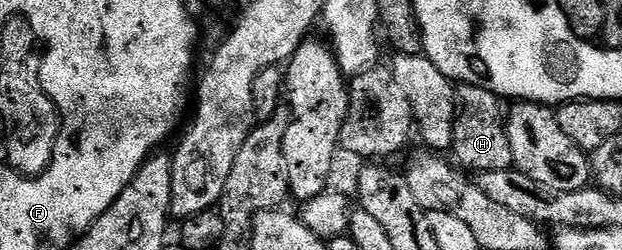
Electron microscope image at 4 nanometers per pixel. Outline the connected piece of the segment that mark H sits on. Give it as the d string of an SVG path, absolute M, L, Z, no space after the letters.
M462 84L457 87L456 97L458 118L454 121L452 154L455 154L453 157L457 165L467 171L474 170L473 172L500 172L511 169L514 161L512 144L508 144L506 131L507 115L504 113L504 106L498 95L479 86Z

